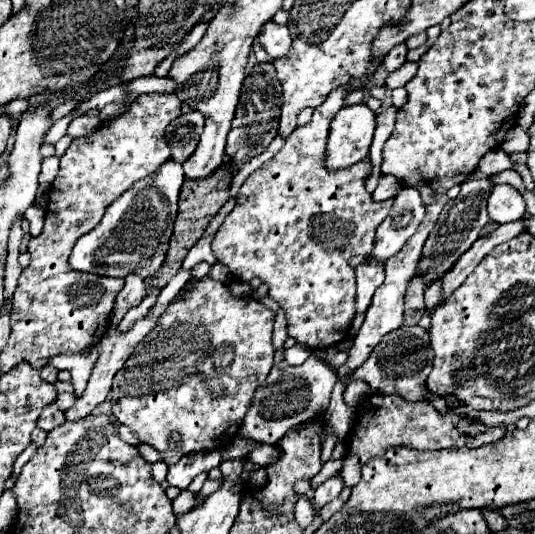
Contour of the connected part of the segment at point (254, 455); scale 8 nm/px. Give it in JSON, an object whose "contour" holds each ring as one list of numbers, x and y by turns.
{"contour":[[256,445,246,459,256,465,272,465,278,459,278,449,276,445]]}

